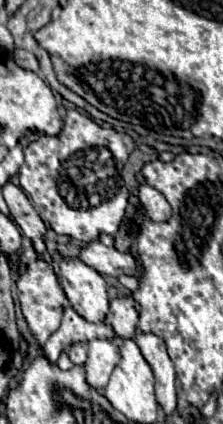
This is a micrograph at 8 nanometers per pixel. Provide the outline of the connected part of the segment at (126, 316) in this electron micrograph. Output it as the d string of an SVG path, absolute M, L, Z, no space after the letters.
M118 297L110 301L110 313L106 315L106 323L114 327L118 337L134 337L138 323L138 303L132 297Z

